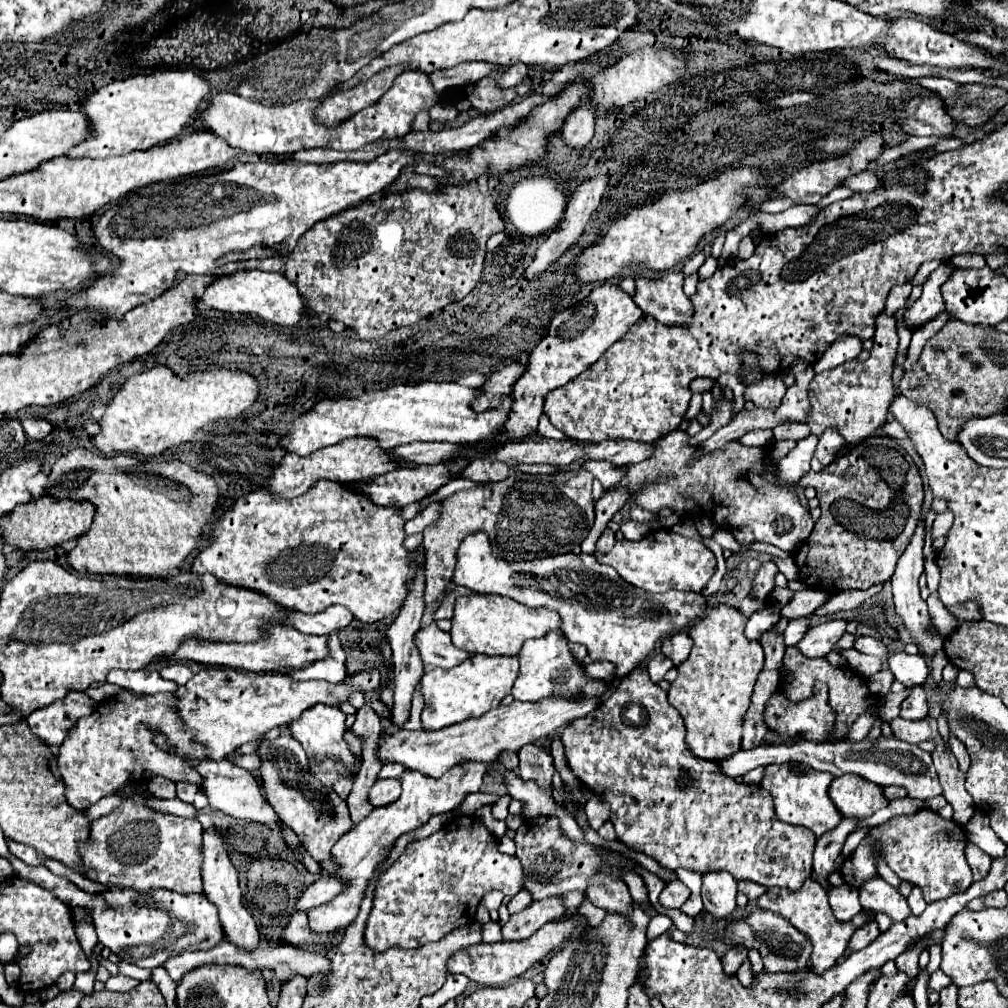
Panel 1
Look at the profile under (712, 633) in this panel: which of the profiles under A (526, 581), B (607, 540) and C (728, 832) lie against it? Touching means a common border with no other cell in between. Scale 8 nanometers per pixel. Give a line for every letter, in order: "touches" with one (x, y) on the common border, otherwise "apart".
A: touches (694, 621)
B: apart
C: touches (685, 732)

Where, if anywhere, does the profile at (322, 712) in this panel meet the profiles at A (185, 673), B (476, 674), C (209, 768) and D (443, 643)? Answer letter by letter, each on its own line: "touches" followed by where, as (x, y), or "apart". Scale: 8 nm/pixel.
A: apart
B: apart
C: apart
D: apart

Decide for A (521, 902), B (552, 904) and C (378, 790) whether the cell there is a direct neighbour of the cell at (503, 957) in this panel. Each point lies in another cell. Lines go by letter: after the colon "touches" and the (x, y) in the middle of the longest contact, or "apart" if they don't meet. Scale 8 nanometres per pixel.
A: apart
B: touches (537, 930)
C: apart

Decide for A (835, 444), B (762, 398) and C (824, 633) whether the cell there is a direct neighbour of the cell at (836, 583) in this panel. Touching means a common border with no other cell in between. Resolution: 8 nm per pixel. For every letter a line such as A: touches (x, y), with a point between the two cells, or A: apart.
A: touches (832, 460)
B: apart
C: apart

